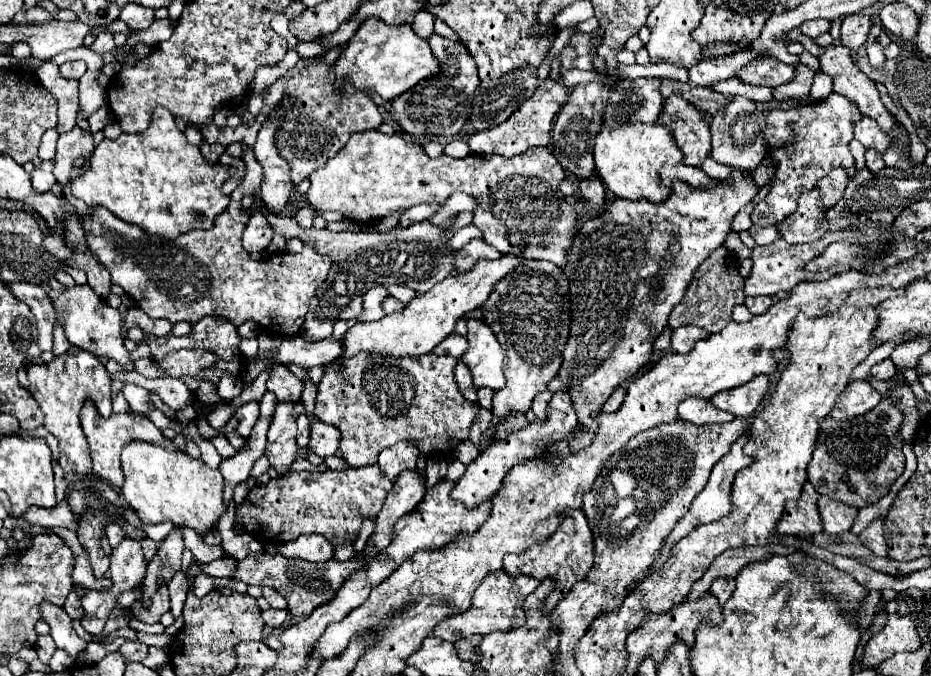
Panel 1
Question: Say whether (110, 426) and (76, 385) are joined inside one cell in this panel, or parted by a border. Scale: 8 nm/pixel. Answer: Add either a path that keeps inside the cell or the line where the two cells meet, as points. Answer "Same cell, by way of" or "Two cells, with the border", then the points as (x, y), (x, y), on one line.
Two cells, with the border (92, 475), (93, 463), (89, 445), (80, 421), (82, 407), (88, 399), (91, 399), (102, 417), (110, 417), (113, 413)

